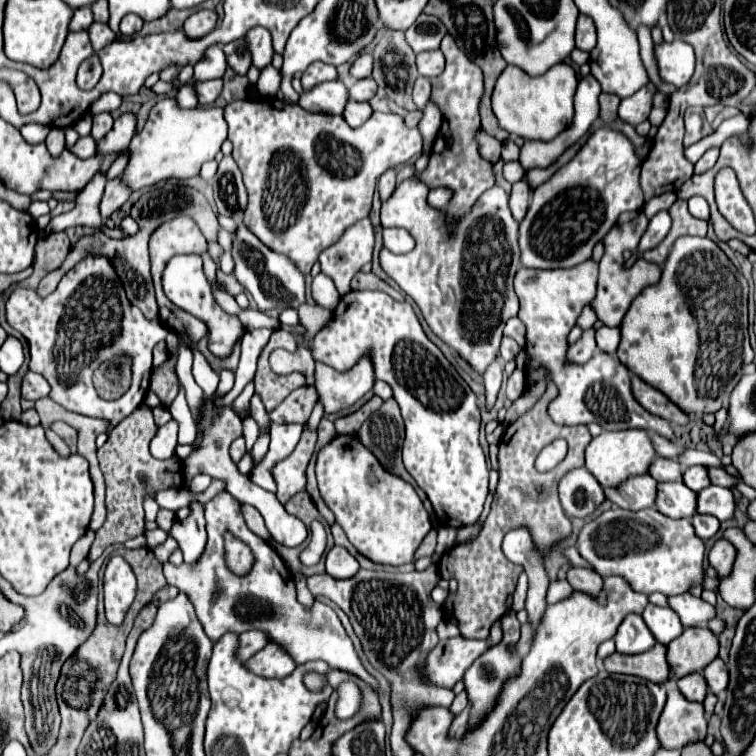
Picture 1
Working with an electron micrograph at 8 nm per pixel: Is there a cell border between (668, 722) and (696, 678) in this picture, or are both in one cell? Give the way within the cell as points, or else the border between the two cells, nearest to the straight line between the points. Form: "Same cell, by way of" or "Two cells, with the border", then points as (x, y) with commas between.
Two cells, with the border (674, 682), (676, 684), (676, 688), (678, 688), (678, 690), (682, 693), (682, 696), (685, 697), (685, 699), (688, 699), (692, 702), (702, 703)

